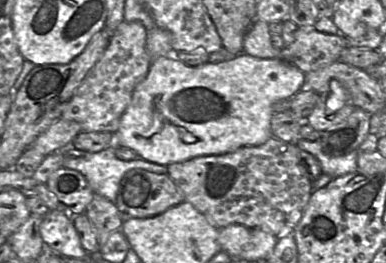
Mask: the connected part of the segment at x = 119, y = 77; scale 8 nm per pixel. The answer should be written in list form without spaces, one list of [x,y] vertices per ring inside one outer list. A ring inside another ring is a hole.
[[[122,21],[111,35],[102,57],[65,105],[61,119],[79,123],[83,132],[108,132],[114,135],[135,87],[145,79],[153,61],[147,51],[146,41],[147,29],[142,23]]]

